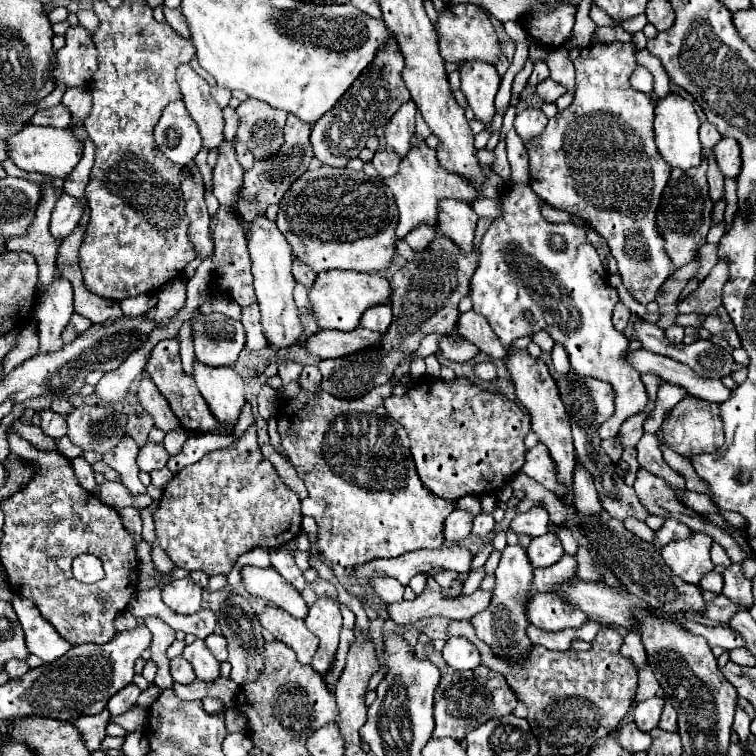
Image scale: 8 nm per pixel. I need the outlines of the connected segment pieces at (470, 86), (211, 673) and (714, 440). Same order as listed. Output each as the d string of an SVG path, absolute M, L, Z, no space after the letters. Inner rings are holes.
M464 62L460 64L462 92L476 118L490 126L494 118L494 96L500 86L500 76L494 66L486 62Z
M194 640L192 644L188 644L182 652L182 656L194 666L194 672L200 680L216 680L218 672L220 672L220 664L218 660L210 654L210 650L206 650L204 640Z
M682 398L672 412L668 414L668 418L662 422L662 438L664 438L664 446L672 448L676 454L688 458L688 456L698 456L704 452L714 452L722 446L724 442L724 434L722 434L722 418L720 418L720 410L718 404L712 402L702 402L698 398Z

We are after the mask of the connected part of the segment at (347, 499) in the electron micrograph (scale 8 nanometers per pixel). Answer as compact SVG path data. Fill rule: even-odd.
M412 356L396 368L388 384L370 390L364 398L340 400L322 388L316 392L300 388L298 396L282 400L276 414L282 450L308 488L308 498L302 500L302 512L312 516L318 524L320 536L316 550L326 560L344 568L360 566L374 558L396 558L412 550L434 550L444 542L442 526L446 516L454 510L454 502L434 498L434 494L422 486L412 462L408 434L382 406L382 400L392 392L392 382L410 372L410 360Z

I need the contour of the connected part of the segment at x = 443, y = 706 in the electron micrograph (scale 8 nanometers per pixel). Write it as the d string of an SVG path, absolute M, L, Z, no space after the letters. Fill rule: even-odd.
M420 635L418 644L414 648L416 656L422 660L430 660L434 662L440 670L442 670L442 680L436 688L434 694L434 718L436 718L436 728L432 732L434 740L440 738L454 738L458 742L462 742L466 738L466 734L474 728L478 728L482 722L496 718L496 716L506 716L516 708L516 694L512 692L512 688L508 686L506 678L494 670L490 670L488 666L478 666L474 670L454 670L452 666L448 666L442 658L442 654L438 650L434 650L432 640L426 635Z

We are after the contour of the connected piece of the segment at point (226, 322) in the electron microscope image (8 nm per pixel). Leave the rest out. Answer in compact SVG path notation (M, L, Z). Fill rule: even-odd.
M200 314L192 320L192 330L194 330L194 350L196 350L196 360L206 364L206 366L232 366L238 360L240 350L244 348L244 330L238 320L226 318L224 314Z

